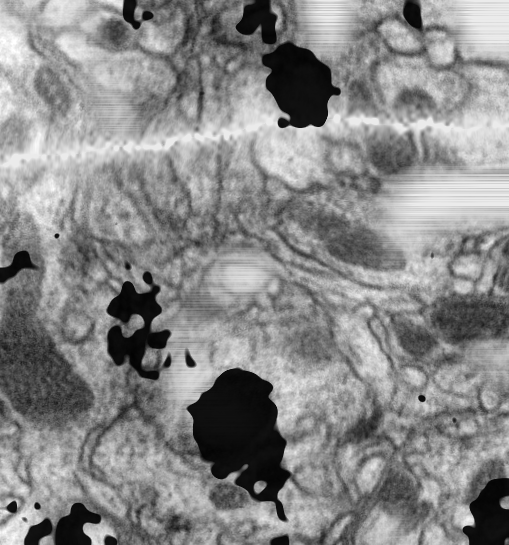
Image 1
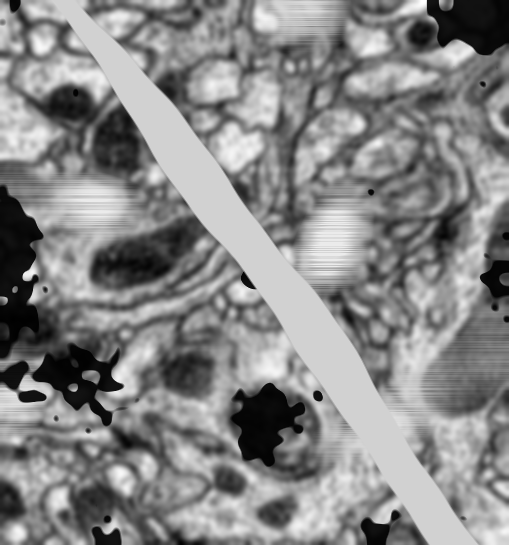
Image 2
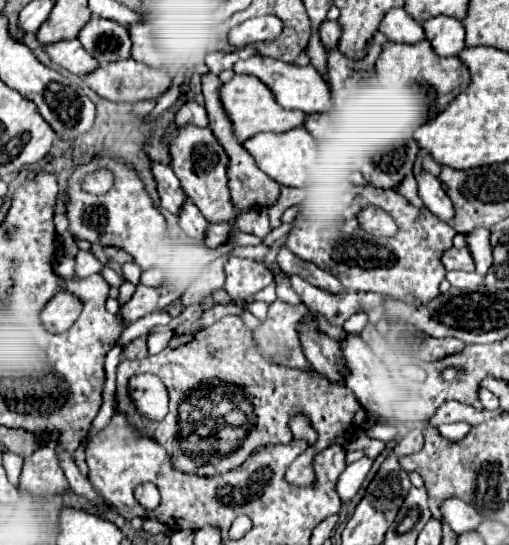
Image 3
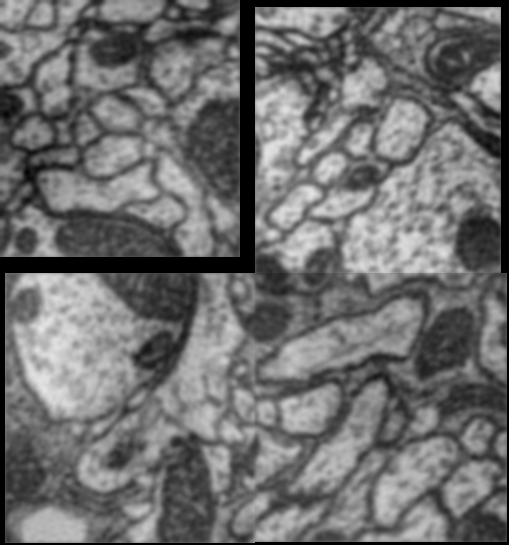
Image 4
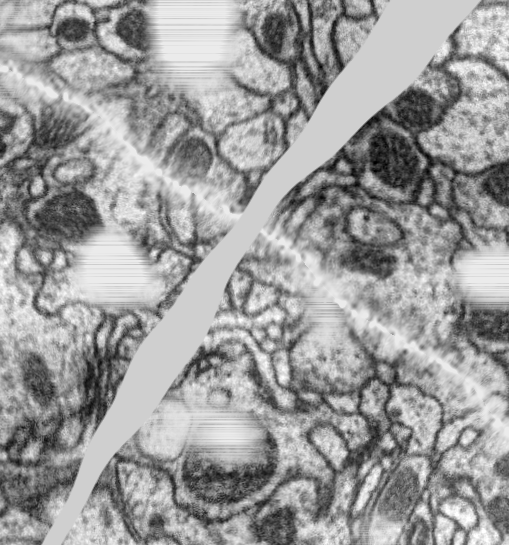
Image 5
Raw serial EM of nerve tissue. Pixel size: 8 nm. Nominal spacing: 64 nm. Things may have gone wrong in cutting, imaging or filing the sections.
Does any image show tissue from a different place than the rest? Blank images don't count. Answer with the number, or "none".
4

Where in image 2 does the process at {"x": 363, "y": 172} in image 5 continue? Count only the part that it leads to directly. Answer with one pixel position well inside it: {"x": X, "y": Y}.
{"x": 118, "y": 139}

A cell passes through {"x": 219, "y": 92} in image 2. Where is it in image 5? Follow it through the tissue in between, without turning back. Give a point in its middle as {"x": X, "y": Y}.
{"x": 240, "y": 53}

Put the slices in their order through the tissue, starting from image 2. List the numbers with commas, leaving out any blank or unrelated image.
2, 1, 3, 5

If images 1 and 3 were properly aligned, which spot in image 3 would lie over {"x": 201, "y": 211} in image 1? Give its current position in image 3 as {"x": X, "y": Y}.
{"x": 208, "y": 210}

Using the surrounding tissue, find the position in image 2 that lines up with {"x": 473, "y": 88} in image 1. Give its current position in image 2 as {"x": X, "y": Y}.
{"x": 12, "y": 79}

